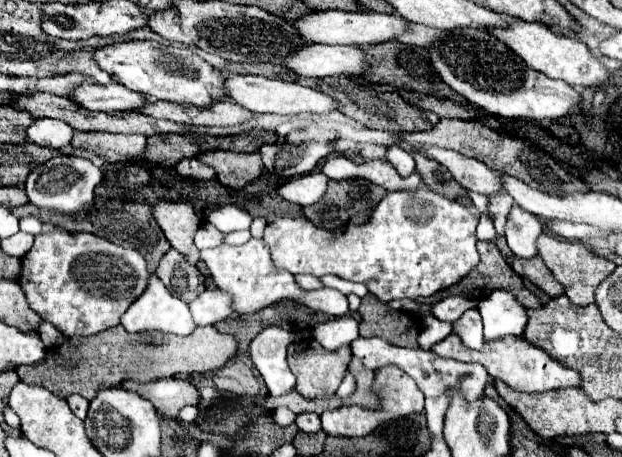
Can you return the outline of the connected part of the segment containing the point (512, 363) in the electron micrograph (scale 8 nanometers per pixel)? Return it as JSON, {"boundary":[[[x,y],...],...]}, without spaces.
{"boundary":[[[451,334],[443,342],[435,344],[433,352],[437,352],[437,356],[453,358],[459,362],[479,362],[487,368],[489,376],[493,376],[495,380],[505,380],[505,384],[517,392],[527,392],[527,394],[547,392],[547,390],[557,390],[557,388],[567,388],[567,386],[579,386],[579,382],[581,382],[581,378],[575,370],[561,366],[559,362],[549,358],[547,352],[525,342],[525,338],[521,338],[521,336],[507,336],[507,338],[501,338],[495,342],[485,342],[483,352],[477,352],[477,350],[463,346],[461,340],[455,334]]]}

